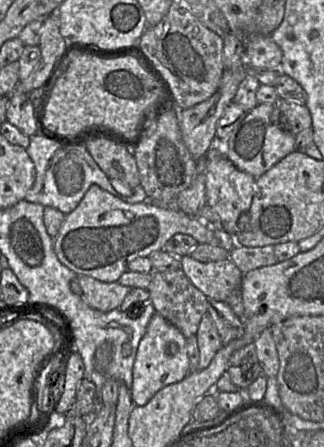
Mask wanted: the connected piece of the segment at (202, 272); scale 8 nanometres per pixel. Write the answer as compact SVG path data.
M186 255L181 270L209 300L235 304L241 297L244 274L229 259L202 263Z

